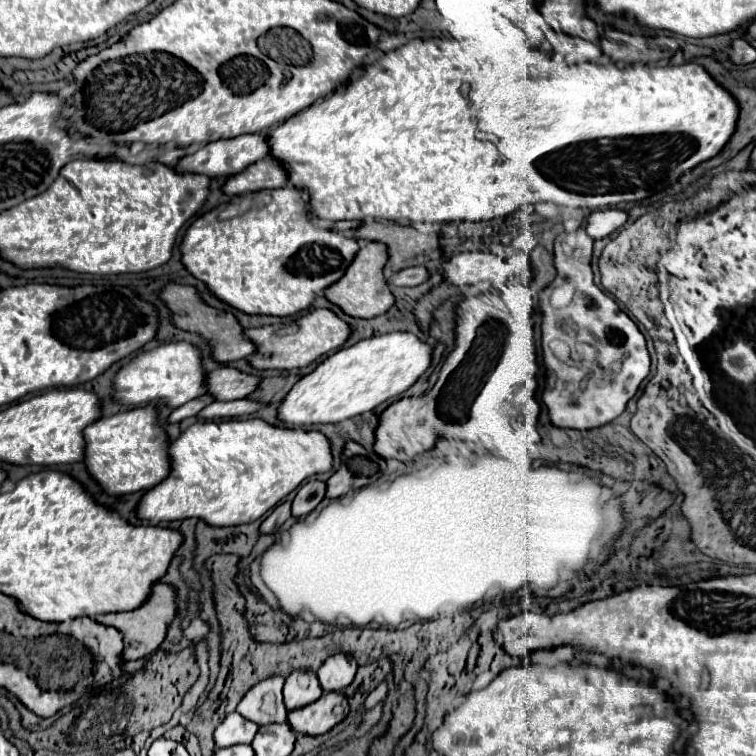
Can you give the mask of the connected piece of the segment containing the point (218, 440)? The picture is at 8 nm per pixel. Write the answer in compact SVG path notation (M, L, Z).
M249 418L249 420L225 420L225 422L197 422L193 426L187 428L187 432L181 434L179 440L171 442L171 474L157 484L155 488L151 488L139 502L137 506L137 516L143 520L149 520L151 524L159 524L159 522L173 522L173 520L183 520L183 518L201 518L211 526L237 526L237 524L247 524L253 522L257 518L261 518L265 512L269 512L271 508L275 508L287 494L291 494L303 480L327 472L333 468L333 454L331 454L331 440L319 432L319 430L303 430L303 428L283 428L283 426L273 426L267 424L261 418Z

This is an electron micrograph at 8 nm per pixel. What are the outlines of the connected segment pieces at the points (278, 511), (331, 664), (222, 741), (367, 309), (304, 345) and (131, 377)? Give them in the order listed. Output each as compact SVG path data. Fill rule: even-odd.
M287 500L287 502L281 502L265 520L263 520L263 524L261 524L261 528L259 528L259 534L273 534L291 514L289 514L289 508L291 508L291 502Z
M333 654L317 670L319 682L327 692L341 692L347 688L357 672L357 660L351 654Z
M229 714L215 730L217 748L227 748L233 744L251 744L259 726L251 720L245 720L241 714Z
M381 242L361 244L361 250L357 252L357 258L351 262L345 276L339 282L335 282L329 290L325 290L325 296L333 304L341 306L349 316L355 316L355 318L373 318L373 316L385 314L395 304L395 296L391 292L385 272L383 272L387 258L389 258L389 252L387 252L385 244L381 244Z
M319 308L311 310L305 316L299 316L297 320L285 322L285 324L273 324L263 328L251 328L245 330L247 338L257 344L257 354L249 358L251 366L259 370L291 370L291 368L305 368L323 354L337 350L343 346L343 342L351 336L351 326L341 320L333 310Z
M169 342L149 352L141 352L117 372L113 392L121 404L145 406L151 402L165 402L171 408L183 406L203 394L207 394L207 372L201 350L189 342Z

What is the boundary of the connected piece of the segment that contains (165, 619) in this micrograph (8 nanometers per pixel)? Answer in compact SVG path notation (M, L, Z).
M157 582L153 586L153 592L151 596L135 610L129 610L129 612L111 612L111 614L99 614L97 616L97 622L101 624L107 624L107 626L115 626L117 630L121 630L125 634L125 642L129 644L125 648L125 660L137 660L137 658L145 658L149 656L151 652L155 652L161 642L165 640L167 636L167 630L169 630L169 624L173 622L173 618L177 616L177 592L175 592L175 586L171 584L165 584L165 582Z

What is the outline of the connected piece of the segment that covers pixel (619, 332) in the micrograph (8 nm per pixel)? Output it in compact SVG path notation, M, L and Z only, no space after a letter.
M579 228L573 234L563 234L555 240L555 268L557 278L539 292L541 332L543 332L543 364L547 368L547 380L543 390L543 402L549 408L549 420L557 428L591 430L609 424L623 414L627 402L637 394L641 382L649 376L651 356L647 340L637 322L621 312L617 302L605 294L593 282L591 272L591 248L593 240Z

